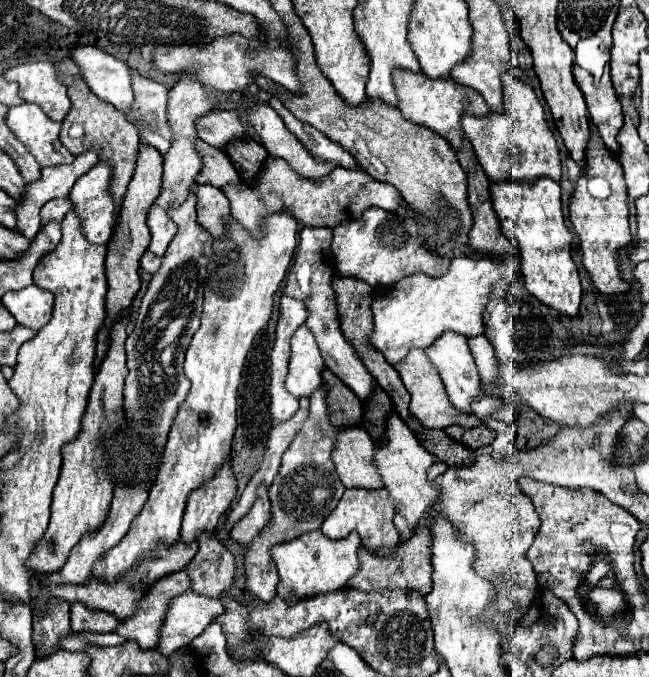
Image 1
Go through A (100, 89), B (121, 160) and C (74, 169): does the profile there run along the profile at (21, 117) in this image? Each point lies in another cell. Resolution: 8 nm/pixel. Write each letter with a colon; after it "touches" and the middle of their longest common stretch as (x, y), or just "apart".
A: apart
B: touches (62, 142)
C: touches (60, 164)

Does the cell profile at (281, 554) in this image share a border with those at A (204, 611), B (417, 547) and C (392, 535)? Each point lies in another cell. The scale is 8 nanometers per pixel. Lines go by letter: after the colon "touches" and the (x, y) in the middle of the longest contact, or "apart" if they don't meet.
A: apart
B: touches (358, 565)
C: touches (342, 538)

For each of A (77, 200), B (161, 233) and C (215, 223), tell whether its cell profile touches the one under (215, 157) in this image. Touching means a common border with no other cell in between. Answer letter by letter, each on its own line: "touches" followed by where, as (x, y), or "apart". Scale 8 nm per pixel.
A: apart
B: apart
C: touches (209, 184)

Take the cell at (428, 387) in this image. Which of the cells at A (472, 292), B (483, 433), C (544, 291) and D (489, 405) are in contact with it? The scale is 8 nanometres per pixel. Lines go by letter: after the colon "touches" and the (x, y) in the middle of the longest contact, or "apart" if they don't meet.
A: touches (408, 353)
B: touches (463, 426)
C: apart
D: touches (477, 416)

